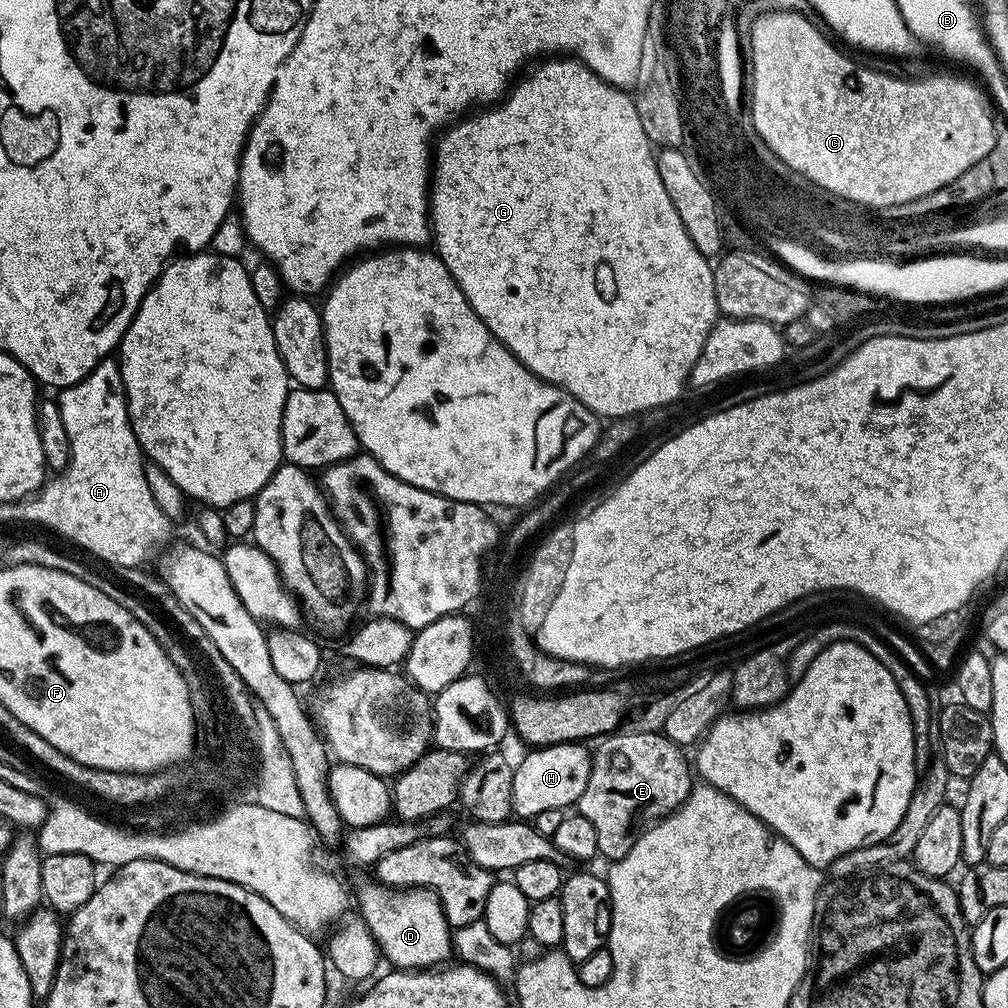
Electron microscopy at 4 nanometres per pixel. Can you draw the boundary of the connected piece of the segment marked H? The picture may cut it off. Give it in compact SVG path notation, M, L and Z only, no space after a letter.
M583 743L549 744L537 747L521 764L515 765L512 773L514 794L512 810L517 817L535 818L542 810L568 810L570 806L579 805L582 790L586 790L586 782L590 782L593 753L588 752Z

